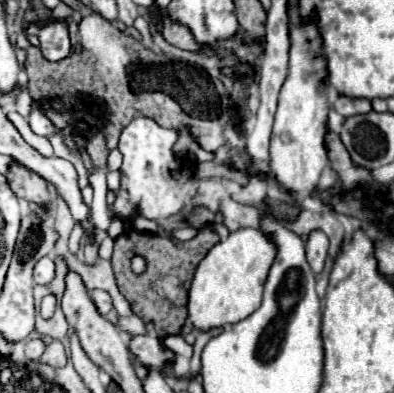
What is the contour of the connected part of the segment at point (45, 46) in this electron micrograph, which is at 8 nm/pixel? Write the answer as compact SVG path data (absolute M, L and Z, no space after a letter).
M51 20L45 24L37 24L35 36L39 38L39 48L45 60L59 62L71 56L71 40L69 28L65 20Z

